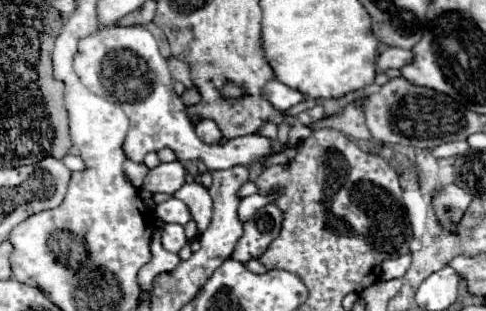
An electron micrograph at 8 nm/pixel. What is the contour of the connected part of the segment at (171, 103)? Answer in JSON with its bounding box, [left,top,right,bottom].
[74,25,272,171]

